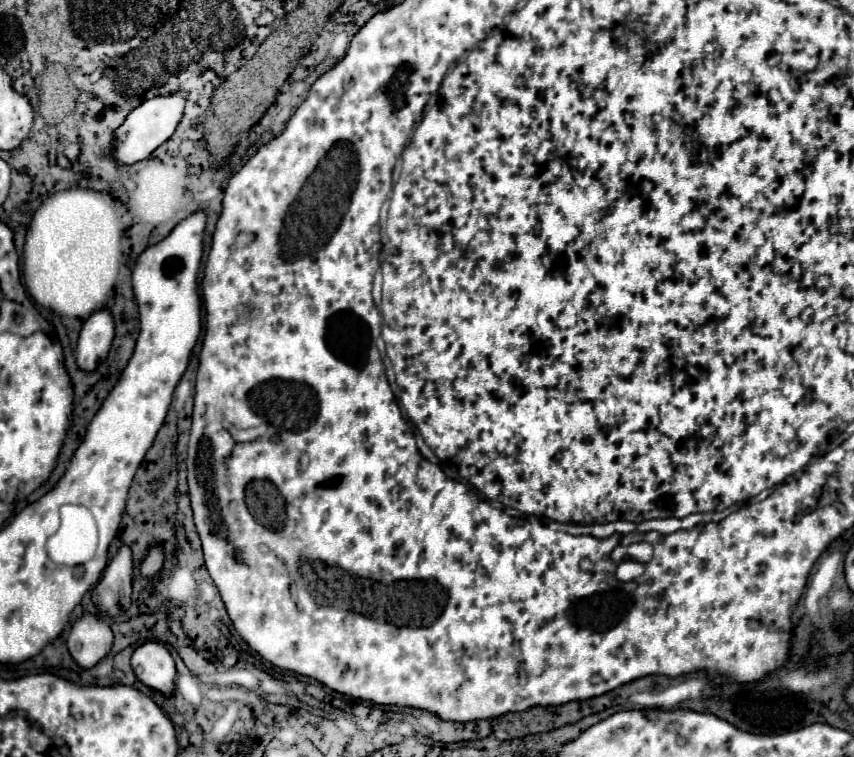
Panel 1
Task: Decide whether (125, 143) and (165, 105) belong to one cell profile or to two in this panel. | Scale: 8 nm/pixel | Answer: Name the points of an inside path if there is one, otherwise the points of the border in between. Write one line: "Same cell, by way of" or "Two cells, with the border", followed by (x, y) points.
Same cell, by way of (149, 125)

